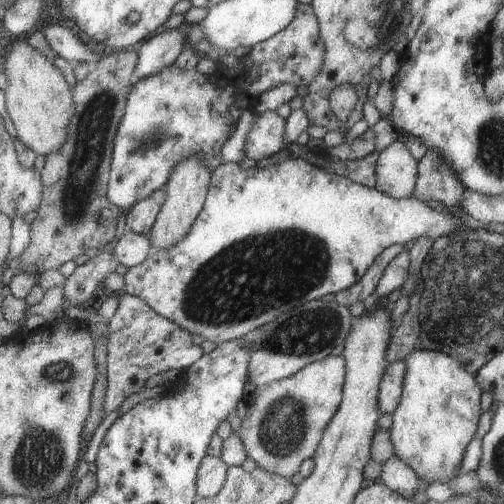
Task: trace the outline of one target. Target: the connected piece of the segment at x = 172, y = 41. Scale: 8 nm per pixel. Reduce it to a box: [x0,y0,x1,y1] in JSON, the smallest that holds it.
[134,28,186,82]

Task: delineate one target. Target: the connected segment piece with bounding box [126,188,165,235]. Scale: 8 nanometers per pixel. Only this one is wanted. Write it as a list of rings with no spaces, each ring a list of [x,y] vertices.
[[[162,188],[155,190],[149,197],[138,201],[128,210],[126,225],[133,233],[146,235],[150,232],[158,211],[164,202]]]

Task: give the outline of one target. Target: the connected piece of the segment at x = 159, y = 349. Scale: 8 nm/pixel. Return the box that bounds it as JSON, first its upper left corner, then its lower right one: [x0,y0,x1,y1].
[104,293,202,416]

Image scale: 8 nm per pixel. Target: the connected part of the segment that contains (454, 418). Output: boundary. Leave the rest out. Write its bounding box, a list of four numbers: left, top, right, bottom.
[389,350,482,482]

